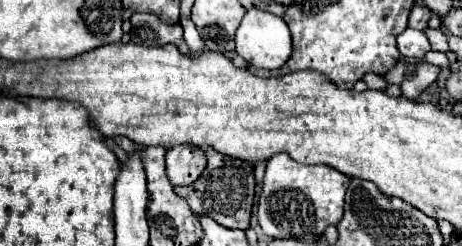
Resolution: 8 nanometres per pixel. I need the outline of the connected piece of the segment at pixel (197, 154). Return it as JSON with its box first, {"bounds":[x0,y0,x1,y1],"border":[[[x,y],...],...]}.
{"bounds":[166,145,206,185],"border":[[[176,145],[166,151],[166,171],[172,185],[194,183],[206,167],[206,155],[194,145]]]}

